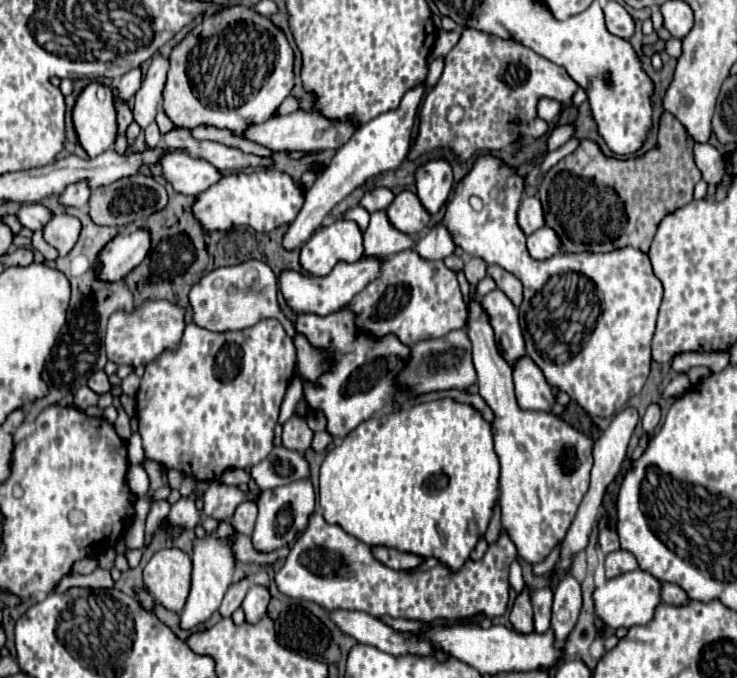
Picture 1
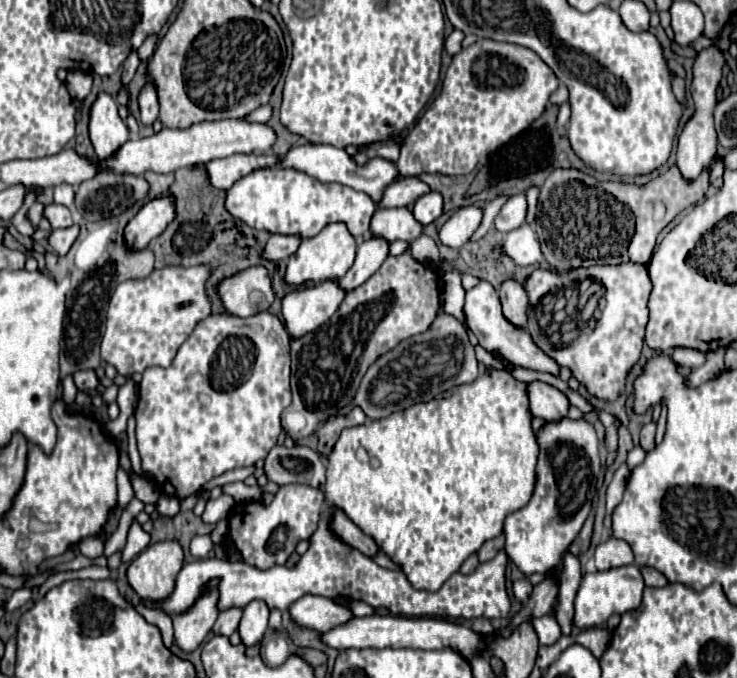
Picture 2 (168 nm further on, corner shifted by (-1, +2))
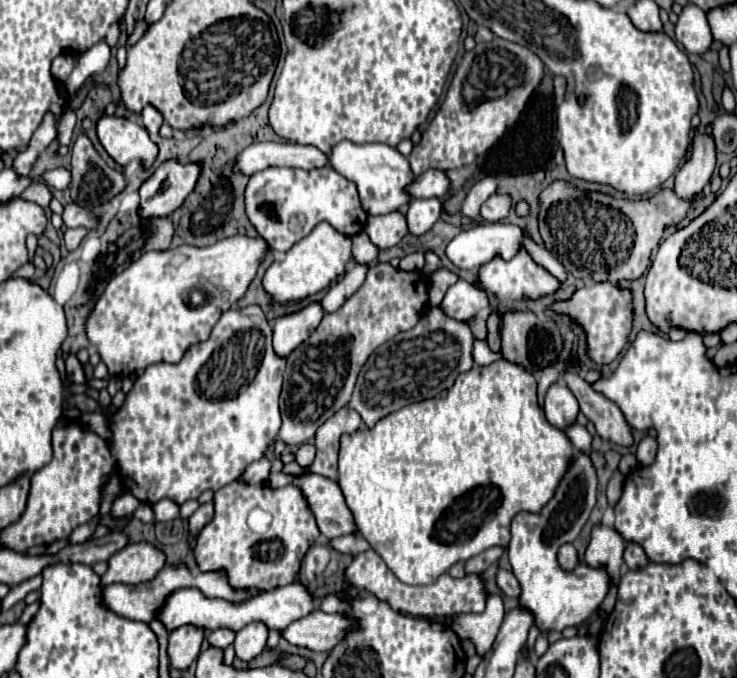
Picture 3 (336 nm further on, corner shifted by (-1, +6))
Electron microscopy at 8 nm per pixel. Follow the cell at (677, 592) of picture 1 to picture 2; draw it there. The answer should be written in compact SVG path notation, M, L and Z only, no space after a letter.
M640 567L640 573L642 573L644 583L646 583L648 587L662 587L662 585L668 583L668 579L666 579L660 571L656 571L656 569L652 569L652 567Z

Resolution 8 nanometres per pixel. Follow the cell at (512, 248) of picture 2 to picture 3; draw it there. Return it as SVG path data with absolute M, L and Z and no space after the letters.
M486 223L456 235L446 253L460 269L478 269L492 259L510 261L522 249L522 229L510 223Z

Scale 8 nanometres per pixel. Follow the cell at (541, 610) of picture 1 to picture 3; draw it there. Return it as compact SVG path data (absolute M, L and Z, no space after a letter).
M500 569L496 581L498 581L498 587L502 589L504 595L508 595L508 597L516 597L516 599L520 597L522 589L520 589L520 583L518 583L518 579L514 577L512 571L504 571L504 569Z

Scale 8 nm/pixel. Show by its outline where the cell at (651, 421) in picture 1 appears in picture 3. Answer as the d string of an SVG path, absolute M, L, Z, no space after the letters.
M644 435L642 441L638 443L636 449L636 457L638 457L638 465L650 465L656 457L656 439L652 435Z

